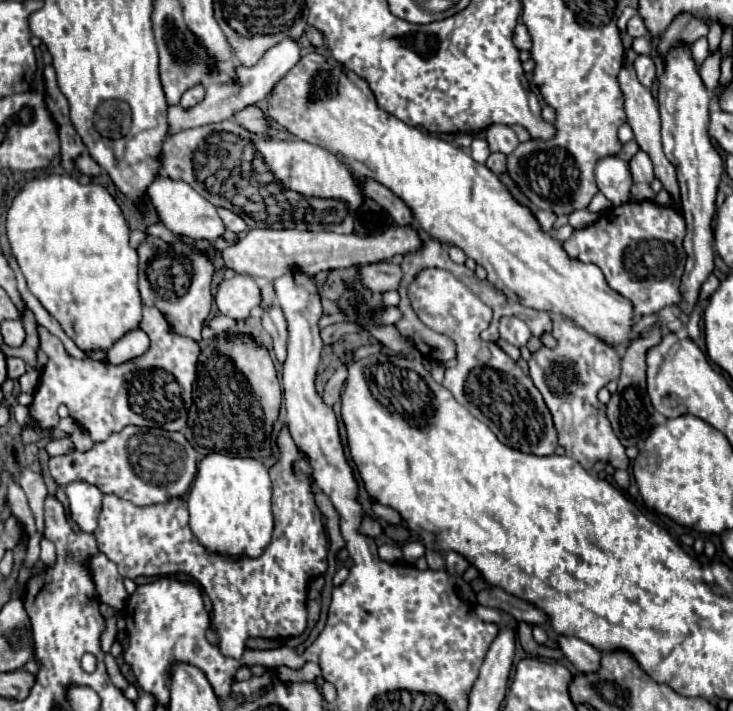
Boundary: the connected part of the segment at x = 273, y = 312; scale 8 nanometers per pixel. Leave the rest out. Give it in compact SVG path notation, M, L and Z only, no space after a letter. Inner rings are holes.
M270 304L268 308L262 310L262 326L264 326L266 332L270 332L270 336L274 340L276 358L280 362L284 362L286 360L286 338L288 338L288 332L286 332L284 314L282 314L278 304Z

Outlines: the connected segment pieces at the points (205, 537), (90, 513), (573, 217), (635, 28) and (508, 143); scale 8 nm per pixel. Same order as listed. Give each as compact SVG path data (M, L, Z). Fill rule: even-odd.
M208 454L198 464L196 486L192 484L188 494L188 508L190 508L190 528L198 542L212 554L222 554L228 558L258 558L264 548L270 544L274 530L274 517L272 513L272 484L268 470L260 460L254 458L236 458L224 454Z
M72 482L64 490L70 502L68 508L72 520L80 526L82 532L94 532L102 510L102 492L86 482Z
M576 210L574 214L570 214L570 224L578 226L578 228L586 228L592 226L598 220L598 214L588 212L588 210Z
M638 14L630 18L626 32L628 32L632 38L636 38L636 36L646 36L646 34L648 34L648 30L646 30L646 26L644 26L644 22L642 22L642 18L640 18Z
M502 124L490 126L486 130L486 140L488 140L492 152L502 152L502 154L510 154L518 146L518 138L516 138L514 130L510 126L502 126Z

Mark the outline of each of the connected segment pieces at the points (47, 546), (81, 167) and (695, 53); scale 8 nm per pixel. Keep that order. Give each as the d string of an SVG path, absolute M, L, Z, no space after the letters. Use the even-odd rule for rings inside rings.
M42 540L40 542L40 562L46 566L46 568L50 568L50 566L54 566L54 562L56 562L56 552L54 552L54 544L52 542L48 542L48 540Z
M88 152L80 154L80 156L74 160L74 166L76 166L78 172L82 172L82 174L86 174L86 176L98 176L98 174L102 172L100 166L90 158Z
M700 38L698 42L694 42L694 46L690 48L690 54L692 54L694 62L698 62L698 68L700 68L702 62L706 60L706 56L708 56L708 40Z

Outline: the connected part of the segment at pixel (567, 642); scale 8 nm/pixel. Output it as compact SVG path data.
M558 636L556 638L562 654L572 662L574 668L580 672L596 672L600 666L602 654L590 646L588 642L576 638L576 636Z

